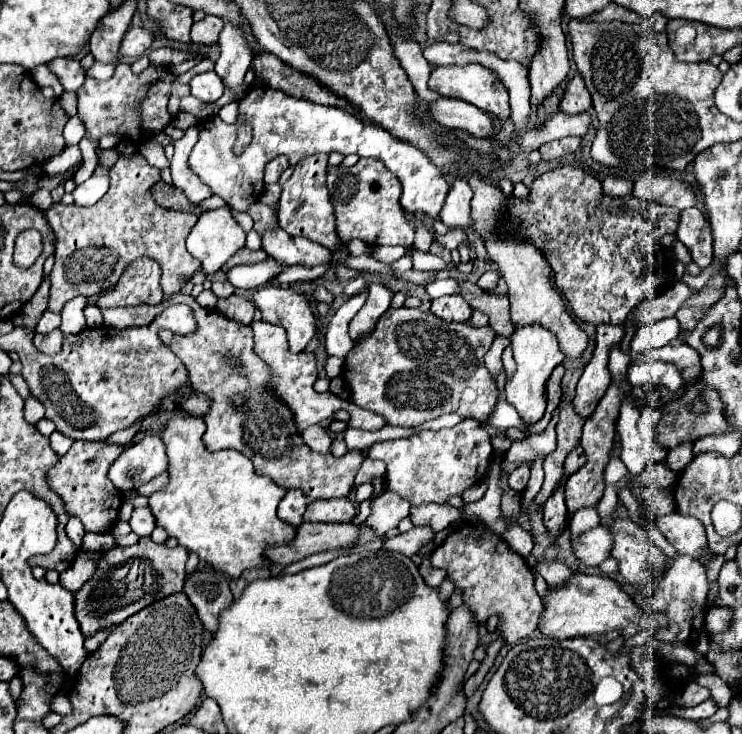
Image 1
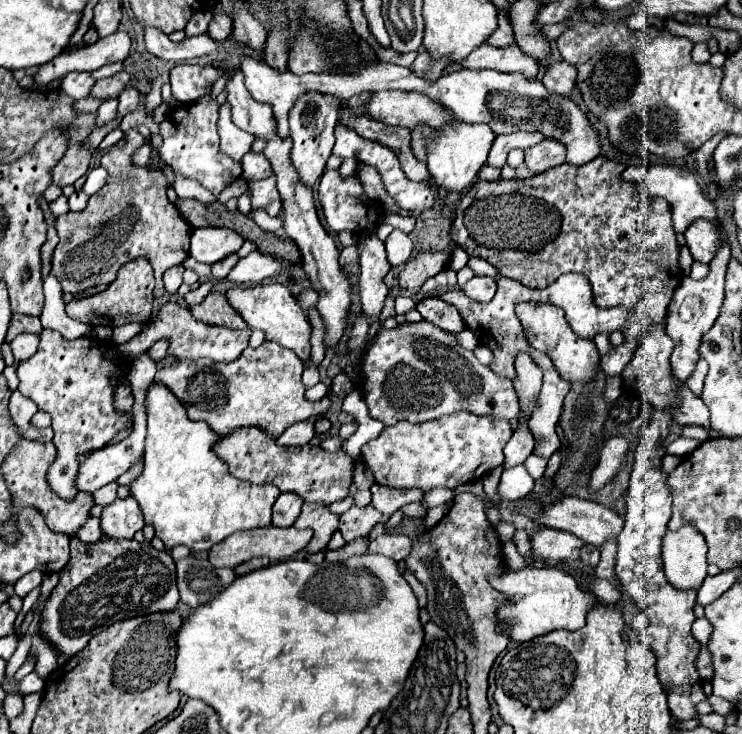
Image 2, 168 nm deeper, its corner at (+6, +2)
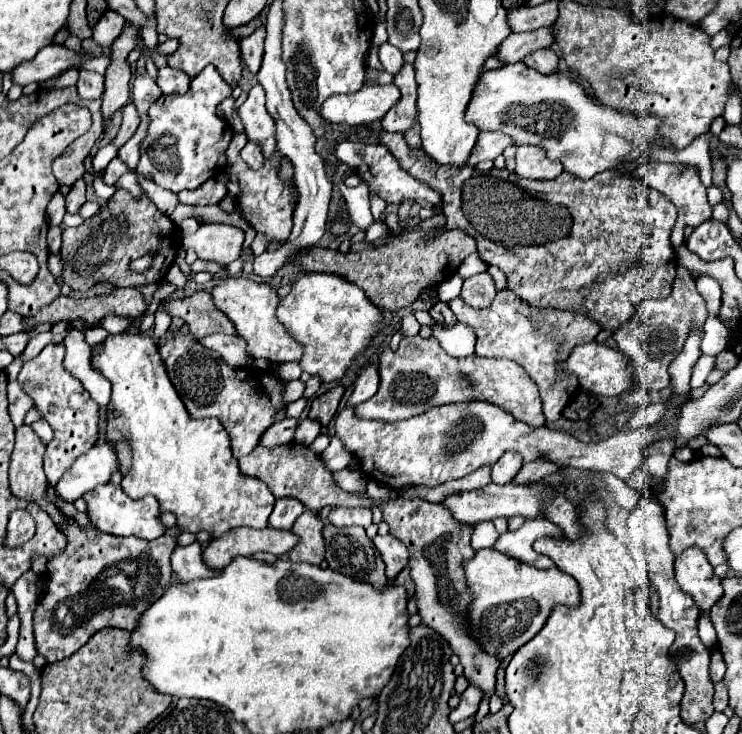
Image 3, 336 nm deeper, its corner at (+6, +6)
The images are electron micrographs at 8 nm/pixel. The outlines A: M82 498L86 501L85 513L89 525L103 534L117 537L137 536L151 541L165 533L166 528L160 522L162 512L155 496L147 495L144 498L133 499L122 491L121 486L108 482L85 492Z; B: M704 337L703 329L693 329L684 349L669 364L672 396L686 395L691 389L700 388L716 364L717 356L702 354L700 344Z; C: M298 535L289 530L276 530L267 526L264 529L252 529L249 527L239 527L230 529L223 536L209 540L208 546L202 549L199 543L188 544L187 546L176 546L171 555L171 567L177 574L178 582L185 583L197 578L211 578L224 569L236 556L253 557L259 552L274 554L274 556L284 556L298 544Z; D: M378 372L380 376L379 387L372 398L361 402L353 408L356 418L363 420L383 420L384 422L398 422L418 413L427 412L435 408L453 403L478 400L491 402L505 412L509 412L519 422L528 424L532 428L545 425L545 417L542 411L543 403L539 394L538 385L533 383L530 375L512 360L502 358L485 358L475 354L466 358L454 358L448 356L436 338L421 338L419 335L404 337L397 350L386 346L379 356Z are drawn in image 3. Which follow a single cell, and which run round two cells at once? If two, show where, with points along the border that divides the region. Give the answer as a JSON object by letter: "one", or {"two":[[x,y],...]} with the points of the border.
{"A":"one","B":{"two":[[701,353],[691,368],[689,378],[691,388]]},"C":{"two":[[203,549],[201,561],[209,568],[220,569]]},"D":"one"}

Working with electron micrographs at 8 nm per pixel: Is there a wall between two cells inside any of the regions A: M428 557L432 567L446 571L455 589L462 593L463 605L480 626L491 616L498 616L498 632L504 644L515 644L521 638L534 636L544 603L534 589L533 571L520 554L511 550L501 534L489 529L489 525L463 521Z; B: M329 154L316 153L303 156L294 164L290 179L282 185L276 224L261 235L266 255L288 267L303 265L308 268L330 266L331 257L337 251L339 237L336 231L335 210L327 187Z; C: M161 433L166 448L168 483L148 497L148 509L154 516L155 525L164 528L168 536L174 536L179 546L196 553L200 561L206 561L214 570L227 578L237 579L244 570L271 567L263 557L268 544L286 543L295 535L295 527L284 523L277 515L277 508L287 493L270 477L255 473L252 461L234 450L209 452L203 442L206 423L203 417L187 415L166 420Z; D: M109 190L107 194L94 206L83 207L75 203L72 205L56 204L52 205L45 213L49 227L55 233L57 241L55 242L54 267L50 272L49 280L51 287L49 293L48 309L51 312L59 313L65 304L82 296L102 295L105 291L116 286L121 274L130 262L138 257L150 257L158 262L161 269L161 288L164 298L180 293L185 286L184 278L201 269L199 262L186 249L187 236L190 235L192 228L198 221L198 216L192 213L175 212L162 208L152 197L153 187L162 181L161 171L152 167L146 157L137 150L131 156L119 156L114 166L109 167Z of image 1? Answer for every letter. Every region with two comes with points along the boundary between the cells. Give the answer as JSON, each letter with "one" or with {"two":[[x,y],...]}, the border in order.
{"A":"one","B":{"two":[[276,223],[292,235],[312,239],[333,252]]},"C":"one","D":"one"}

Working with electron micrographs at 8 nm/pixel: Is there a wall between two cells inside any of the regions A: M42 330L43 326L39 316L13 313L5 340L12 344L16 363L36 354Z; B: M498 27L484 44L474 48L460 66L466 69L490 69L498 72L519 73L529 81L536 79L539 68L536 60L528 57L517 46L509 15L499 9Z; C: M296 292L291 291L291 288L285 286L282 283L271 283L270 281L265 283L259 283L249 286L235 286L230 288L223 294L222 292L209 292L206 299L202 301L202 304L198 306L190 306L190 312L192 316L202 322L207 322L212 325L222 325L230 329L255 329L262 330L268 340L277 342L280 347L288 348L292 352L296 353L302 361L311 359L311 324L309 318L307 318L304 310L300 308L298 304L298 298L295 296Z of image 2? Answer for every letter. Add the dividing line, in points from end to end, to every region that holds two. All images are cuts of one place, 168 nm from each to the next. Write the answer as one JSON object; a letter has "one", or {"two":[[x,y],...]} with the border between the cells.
{"A":{"two":[[38,335],[30,332],[21,332],[12,343]]},"B":{"two":[[484,43],[499,47],[513,43],[516,44]]},"C":{"two":[[226,294],[227,301],[239,313],[247,326]]}}

